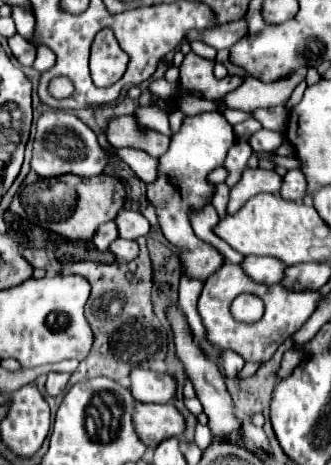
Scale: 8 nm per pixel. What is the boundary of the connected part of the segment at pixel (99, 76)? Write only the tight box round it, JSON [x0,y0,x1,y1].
[91,29,127,87]

